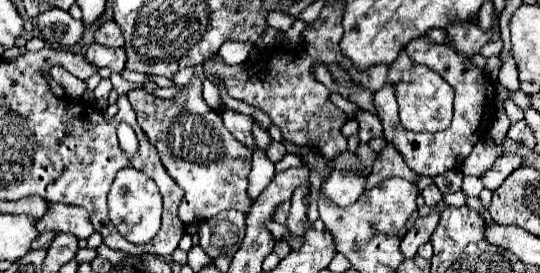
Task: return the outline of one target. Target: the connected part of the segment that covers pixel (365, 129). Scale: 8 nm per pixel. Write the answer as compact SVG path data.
M358 110L352 118L354 118L354 120L358 122L358 126L360 126L360 130L358 130L358 138L360 138L360 142L368 142L370 138L378 138L378 136L382 136L380 120L378 120L374 114L364 112L364 110Z

